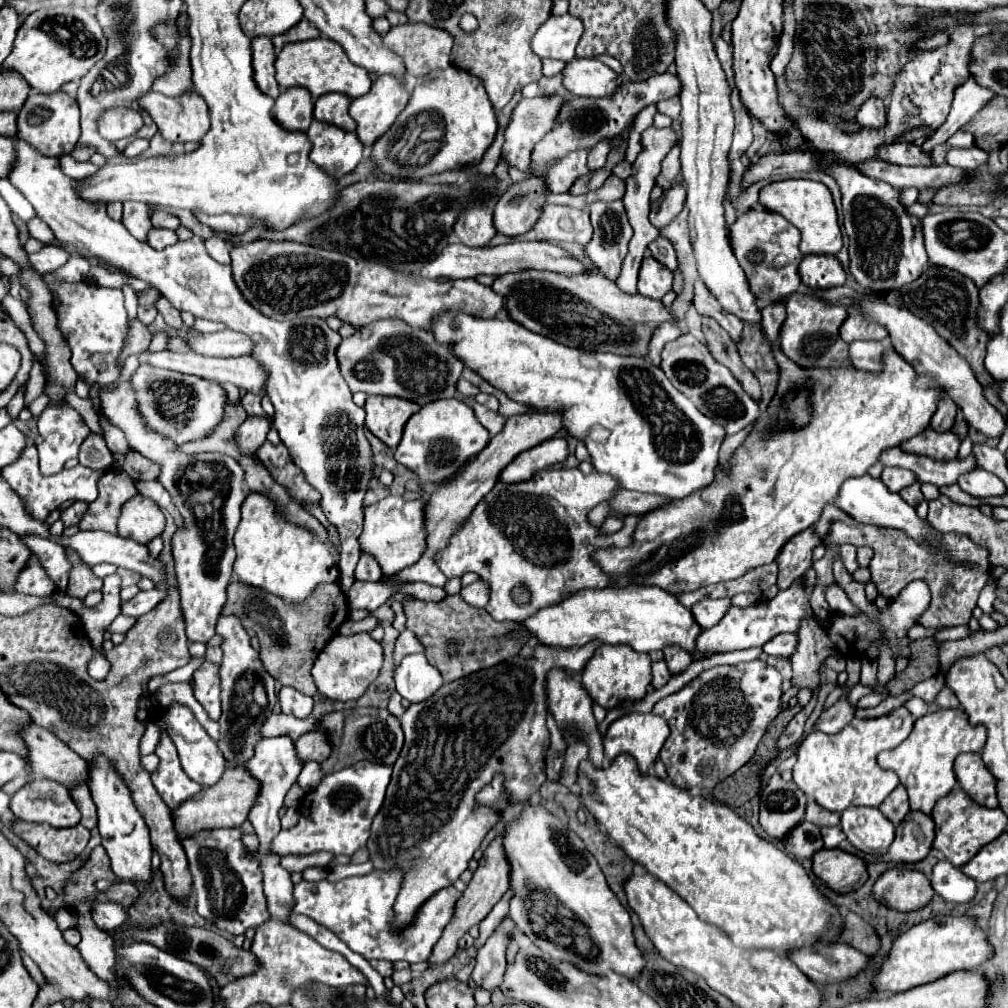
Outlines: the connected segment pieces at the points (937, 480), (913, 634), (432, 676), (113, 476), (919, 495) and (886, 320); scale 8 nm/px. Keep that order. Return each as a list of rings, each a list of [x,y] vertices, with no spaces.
[[[901,448],[897,450],[887,450],[885,454],[881,454],[881,462],[885,466],[899,466],[899,468],[907,468],[913,470],[919,478],[919,482],[929,482],[935,486],[951,486],[957,484],[957,478],[965,472],[971,472],[977,466],[975,456],[967,456],[967,458],[955,458],[949,462],[939,462],[933,458],[925,458],[925,456],[917,456],[917,454],[909,454]]]
[[[916,624],[915,626],[912,626],[908,630],[907,636],[911,638],[911,640],[917,640],[922,638],[933,638],[933,636],[937,631],[938,630],[925,628],[919,624]]]
[[[423,654],[403,658],[395,672],[395,688],[409,702],[423,702],[433,696],[443,684],[437,668],[433,668]]]
[[[109,470],[99,482],[99,498],[79,522],[79,530],[105,530],[117,534],[117,518],[121,504],[137,494],[135,480],[123,470]]]
[[[913,484],[913,486],[909,486],[909,488],[903,488],[899,494],[901,494],[903,500],[909,502],[911,506],[917,506],[917,504],[923,500],[923,492],[921,492],[919,484]]]
[[[861,302],[863,312],[879,322],[881,326],[887,328],[889,338],[891,338],[891,346],[897,348],[897,352],[911,364],[915,366],[915,370],[919,374],[927,372],[929,376],[933,376],[933,380],[937,380],[949,394],[949,398],[961,408],[965,420],[969,422],[969,426],[973,426],[975,430],[979,430],[981,434],[985,434],[987,438],[1001,438],[1005,428],[1007,428],[1007,418],[993,408],[985,398],[983,398],[983,386],[977,382],[971,366],[965,362],[965,358],[961,358],[935,330],[933,326],[929,326],[925,320],[909,314],[909,310],[901,310],[897,306],[889,306],[885,302]]]

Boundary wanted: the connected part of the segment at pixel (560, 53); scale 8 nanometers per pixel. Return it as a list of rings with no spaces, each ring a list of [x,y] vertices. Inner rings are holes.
[[[571,14],[563,16],[549,16],[545,24],[533,36],[533,52],[539,58],[559,58],[569,62],[575,58],[575,46],[583,34],[581,20],[573,18]]]

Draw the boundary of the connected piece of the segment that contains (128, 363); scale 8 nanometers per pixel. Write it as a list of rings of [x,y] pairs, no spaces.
[[[137,355],[129,356],[127,360],[125,360],[125,368],[123,368],[123,372],[121,372],[119,380],[129,381],[129,378],[131,378],[131,374],[133,374],[133,372],[136,372],[139,365],[140,364]]]

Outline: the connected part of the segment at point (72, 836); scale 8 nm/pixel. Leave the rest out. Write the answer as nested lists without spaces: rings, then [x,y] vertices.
[[[17,820],[13,824],[13,832],[25,840],[37,854],[51,862],[69,862],[79,856],[89,840],[89,830],[85,826],[73,828],[51,828],[51,826],[31,826],[27,822]]]

